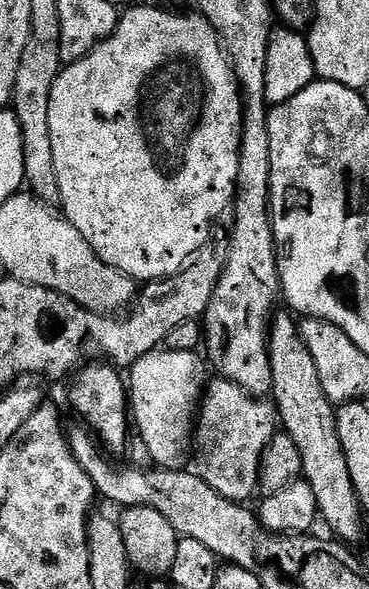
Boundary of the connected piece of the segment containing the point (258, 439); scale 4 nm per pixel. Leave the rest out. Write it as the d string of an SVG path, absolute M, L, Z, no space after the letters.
M217 376L204 387L203 397L199 403L199 413L195 418L195 433L191 443L191 466L202 480L211 484L219 496L231 502L248 503L253 493L258 493L261 480L261 458L265 449L279 432L279 414L271 403L251 395L234 382L228 382Z

